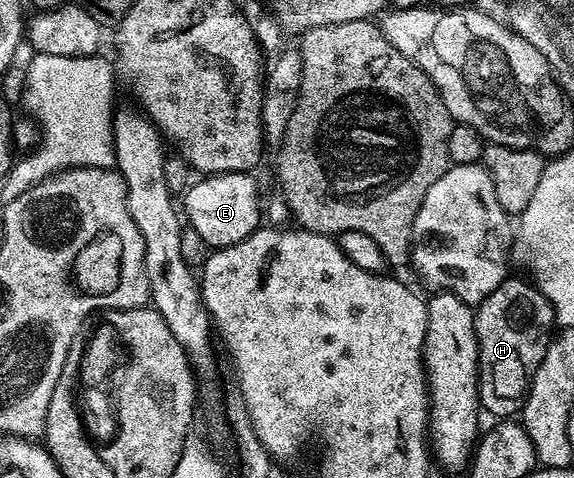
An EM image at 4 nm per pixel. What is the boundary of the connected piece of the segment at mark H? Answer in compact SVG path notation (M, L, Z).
M507 278L475 308L477 394L480 407L497 416L493 418L513 418L524 408L533 375L543 362L543 354L547 354L555 328L549 300L536 284L525 280Z

